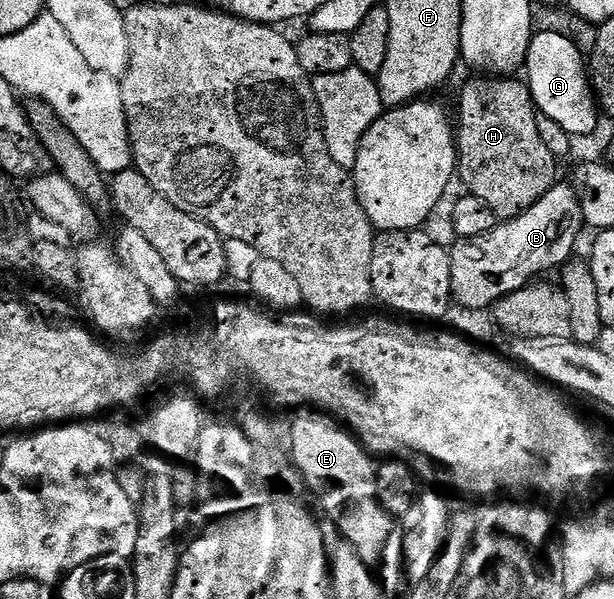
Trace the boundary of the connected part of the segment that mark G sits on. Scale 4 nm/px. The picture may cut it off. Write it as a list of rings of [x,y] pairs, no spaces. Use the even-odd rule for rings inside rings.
[[[563,31],[540,32],[532,37],[526,61],[526,83],[532,92],[532,101],[539,115],[550,118],[562,126],[574,138],[588,136],[596,128],[598,105],[595,95],[590,94],[586,79],[586,60]]]

